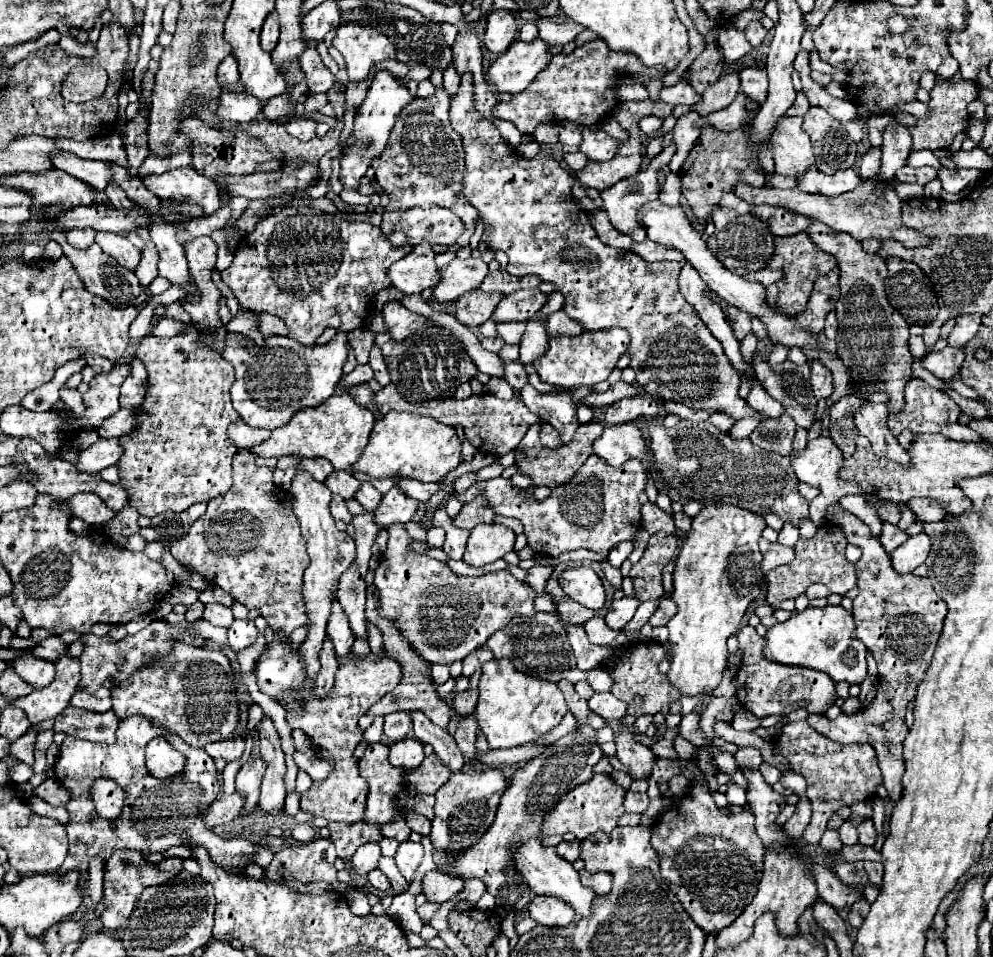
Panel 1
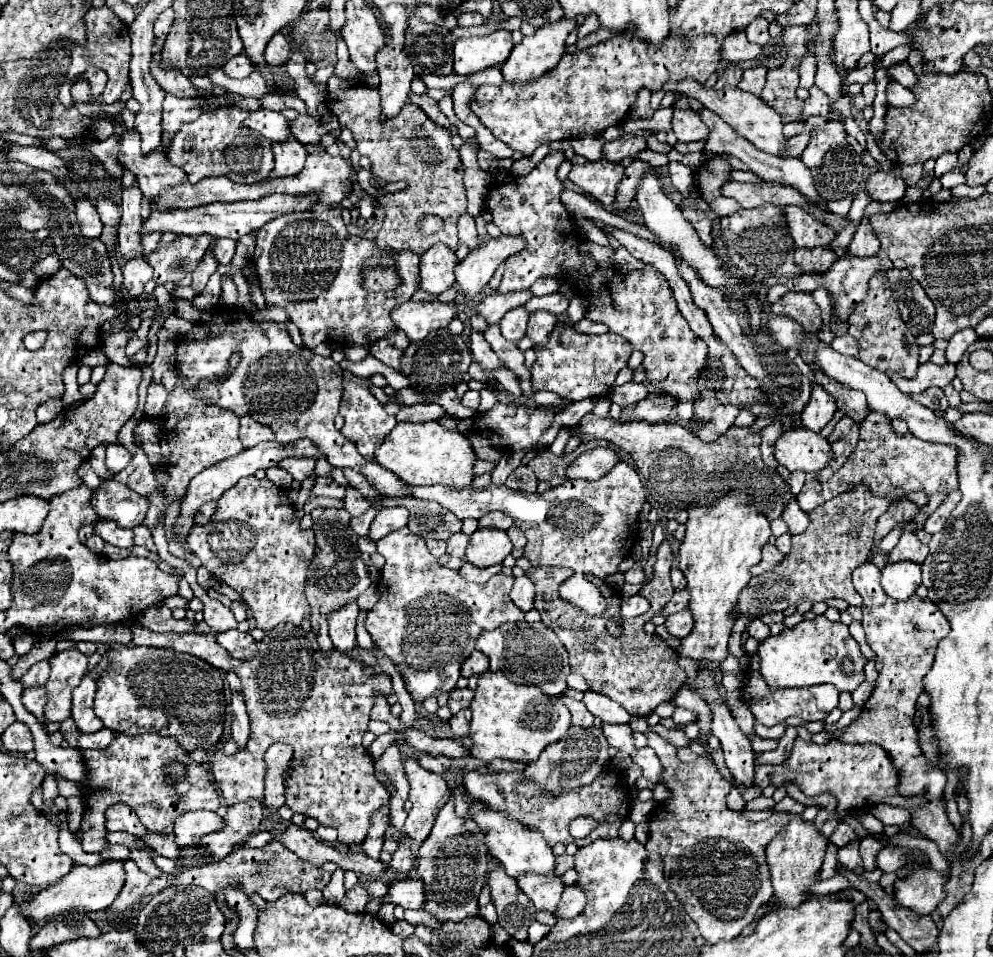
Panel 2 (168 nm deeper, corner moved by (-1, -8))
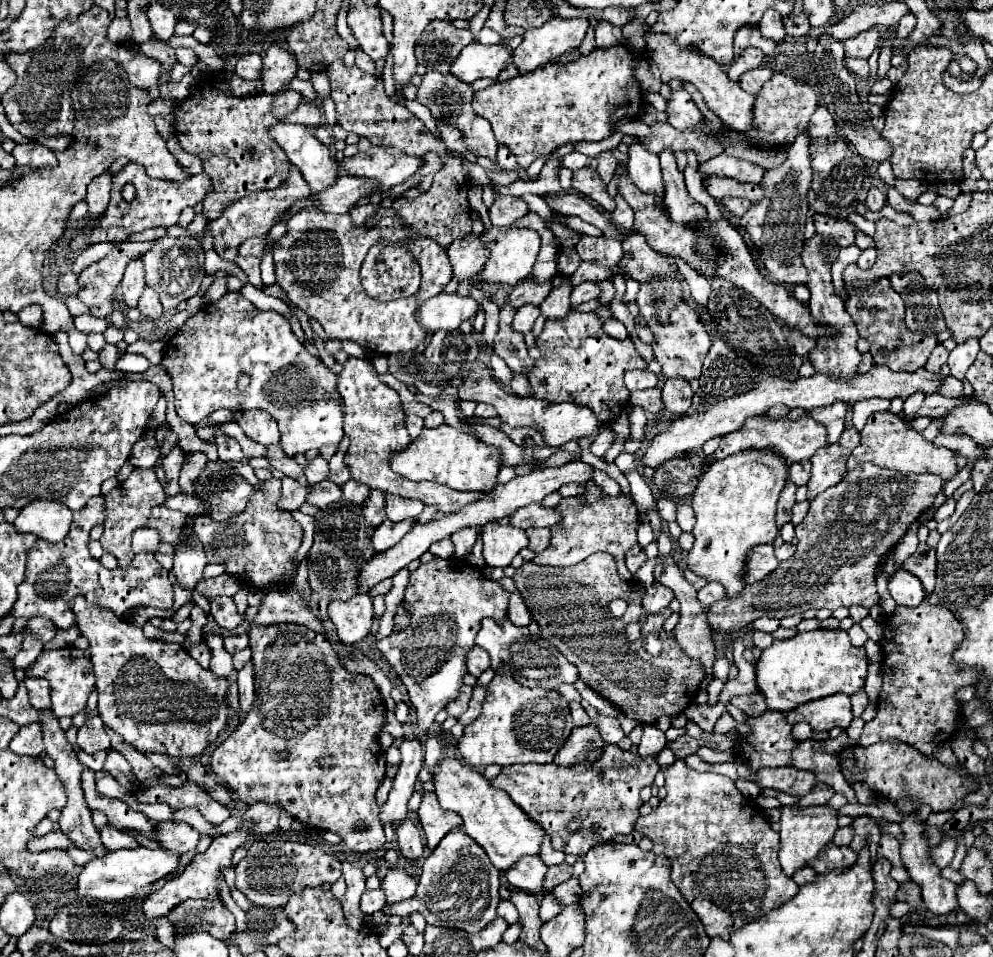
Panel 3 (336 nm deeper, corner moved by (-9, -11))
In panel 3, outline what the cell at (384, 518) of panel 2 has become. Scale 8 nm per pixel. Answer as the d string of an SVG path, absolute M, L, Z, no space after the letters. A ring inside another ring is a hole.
M386 519L380 527L374 529L374 535L370 539L374 553L382 553L382 551L394 547L396 543L400 543L402 535L406 535L406 531L410 531L412 525L414 525L412 519L404 519L404 521L398 521L398 523Z

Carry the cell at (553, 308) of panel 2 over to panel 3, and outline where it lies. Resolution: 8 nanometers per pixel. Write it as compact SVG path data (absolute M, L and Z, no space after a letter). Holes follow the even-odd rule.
M582 283L582 285L576 285L574 291L572 291L572 305L578 305L578 303L584 303L584 301L590 301L590 299L596 299L600 295L600 287L598 283Z

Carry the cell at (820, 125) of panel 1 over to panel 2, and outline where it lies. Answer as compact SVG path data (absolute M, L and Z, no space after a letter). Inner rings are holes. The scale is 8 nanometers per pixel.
M828 120L824 128L812 130L810 142L808 142L806 150L802 152L802 162L810 168L816 190L824 200L840 200L846 194L856 194L858 190L862 190L864 166L860 162L860 156L856 154L856 150L848 144L846 136L848 134L840 122Z

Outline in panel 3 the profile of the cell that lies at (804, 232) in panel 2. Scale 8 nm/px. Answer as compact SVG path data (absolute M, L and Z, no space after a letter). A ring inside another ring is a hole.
M814 215L814 223L816 223L816 231L822 235L832 235L834 239L844 237L844 245L854 245L856 239L856 227L850 221L840 221L834 217L826 217L826 215Z

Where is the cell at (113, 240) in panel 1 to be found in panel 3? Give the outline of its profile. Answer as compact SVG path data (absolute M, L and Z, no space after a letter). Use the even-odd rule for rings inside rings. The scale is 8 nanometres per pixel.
M148 287L144 289L142 299L138 301L138 309L140 309L140 313L142 313L142 315L146 315L146 317L148 317L148 319L152 319L152 321L160 319L160 317L162 317L162 313L164 313L162 303L158 301L158 295L156 295L154 291L148 291Z

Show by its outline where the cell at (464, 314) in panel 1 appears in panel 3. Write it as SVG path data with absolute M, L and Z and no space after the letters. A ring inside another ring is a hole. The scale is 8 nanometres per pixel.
M524 279L522 283L518 283L512 291L512 295L508 297L510 303L514 303L514 307L522 307L524 303L532 303L532 305L540 305L548 293L552 291L552 281L546 283L536 283L534 279Z

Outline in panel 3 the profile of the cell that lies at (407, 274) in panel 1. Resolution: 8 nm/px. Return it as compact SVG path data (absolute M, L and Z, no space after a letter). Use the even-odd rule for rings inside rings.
M468 233L464 239L456 239L448 247L448 259L454 267L454 279L458 281L472 279L476 273L480 273L488 257L488 247L484 247L480 235L474 233Z

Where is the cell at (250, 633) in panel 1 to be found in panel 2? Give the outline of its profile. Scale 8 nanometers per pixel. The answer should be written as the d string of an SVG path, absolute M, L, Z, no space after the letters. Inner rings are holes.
M226 630L226 632L220 632L216 636L218 644L224 646L228 652L236 650L236 648L248 648L254 644L254 638L250 636L250 632L240 632L240 630Z

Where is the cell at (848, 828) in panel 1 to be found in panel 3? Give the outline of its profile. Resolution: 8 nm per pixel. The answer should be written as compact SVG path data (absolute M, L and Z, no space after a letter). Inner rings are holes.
M848 825L848 827L840 827L840 829L836 831L836 835L834 835L832 843L834 843L834 845L838 845L838 847L842 847L842 845L850 845L852 835L854 835L852 825Z

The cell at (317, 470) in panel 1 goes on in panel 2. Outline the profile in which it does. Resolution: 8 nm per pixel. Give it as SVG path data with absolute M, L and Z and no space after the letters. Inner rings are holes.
M286 458L278 464L280 468L284 468L288 474L292 474L292 478L296 482L302 482L304 478L314 476L314 468L316 468L316 460L314 458Z

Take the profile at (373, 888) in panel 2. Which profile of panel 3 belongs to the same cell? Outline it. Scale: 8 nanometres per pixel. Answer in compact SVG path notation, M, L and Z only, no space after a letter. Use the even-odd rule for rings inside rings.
M376 889L376 891L366 891L360 899L360 911L364 915L372 915L376 911L382 909L382 905L386 903L386 897L384 897L384 891L382 889Z

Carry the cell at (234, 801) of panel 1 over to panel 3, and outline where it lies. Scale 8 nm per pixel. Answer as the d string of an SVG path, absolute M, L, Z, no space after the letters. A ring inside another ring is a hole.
M162 821L156 823L156 841L164 849L172 849L178 853L188 853L198 845L198 831L182 821Z

